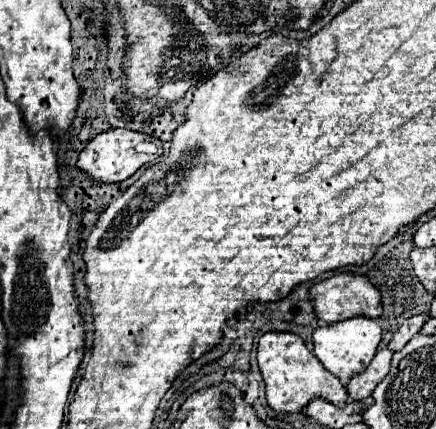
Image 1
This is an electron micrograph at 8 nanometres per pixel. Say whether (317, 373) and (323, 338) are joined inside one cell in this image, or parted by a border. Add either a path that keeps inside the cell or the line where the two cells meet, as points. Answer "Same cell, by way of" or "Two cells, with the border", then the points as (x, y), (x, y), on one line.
Two cells, with the border (312, 351), (320, 360), (320, 363), (346, 386)

